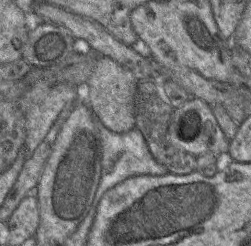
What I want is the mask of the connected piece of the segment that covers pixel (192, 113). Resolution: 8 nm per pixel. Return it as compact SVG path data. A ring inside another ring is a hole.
M190 97L174 109L168 135L173 146L194 156L204 153L227 153L228 138L213 114L212 106L200 98Z

